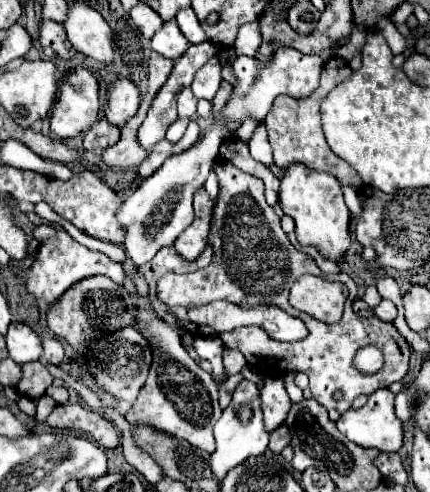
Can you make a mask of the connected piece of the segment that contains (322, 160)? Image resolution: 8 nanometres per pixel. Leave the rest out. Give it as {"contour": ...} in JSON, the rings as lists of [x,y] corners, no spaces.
{"contour":[[[330,57],[330,61],[324,63],[320,85],[312,95],[302,97],[302,99],[292,99],[292,97],[278,97],[276,99],[276,103],[272,105],[270,113],[264,119],[264,127],[268,131],[268,141],[274,149],[274,163],[278,167],[284,169],[288,163],[304,163],[306,167],[324,169],[324,171],[336,175],[340,179],[340,183],[346,183],[352,187],[362,185],[356,171],[352,171],[352,167],[328,147],[324,131],[322,131],[322,123],[320,123],[320,103],[322,103],[324,95],[328,95],[328,91],[336,85],[338,79],[344,81],[348,73],[352,73],[352,69],[346,59]]]}

